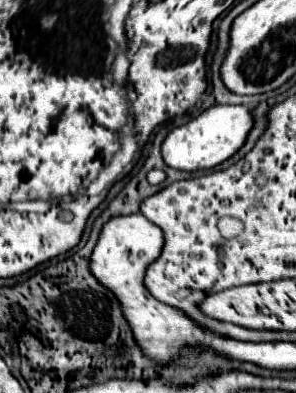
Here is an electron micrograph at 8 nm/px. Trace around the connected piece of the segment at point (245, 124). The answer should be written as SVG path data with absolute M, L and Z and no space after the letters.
M213 105L189 123L169 131L169 135L161 143L161 157L169 167L181 171L211 169L229 159L245 143L251 127L251 109L247 109L245 105Z

